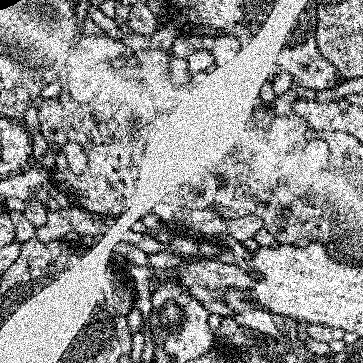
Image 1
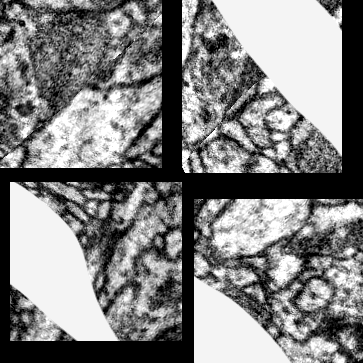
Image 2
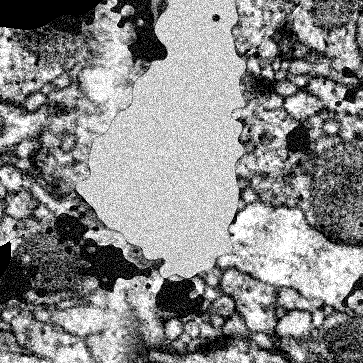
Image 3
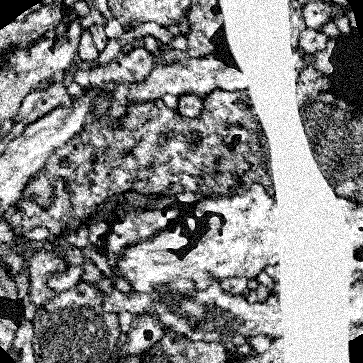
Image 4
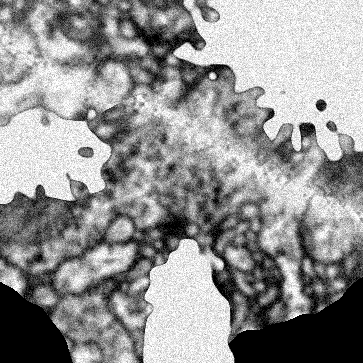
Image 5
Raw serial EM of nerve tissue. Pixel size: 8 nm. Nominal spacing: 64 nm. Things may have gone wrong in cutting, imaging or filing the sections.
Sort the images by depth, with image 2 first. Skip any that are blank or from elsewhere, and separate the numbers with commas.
2, 4, 5, 3, 1

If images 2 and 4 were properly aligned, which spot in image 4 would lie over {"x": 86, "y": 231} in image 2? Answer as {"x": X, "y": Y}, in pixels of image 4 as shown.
{"x": 97, "y": 62}

